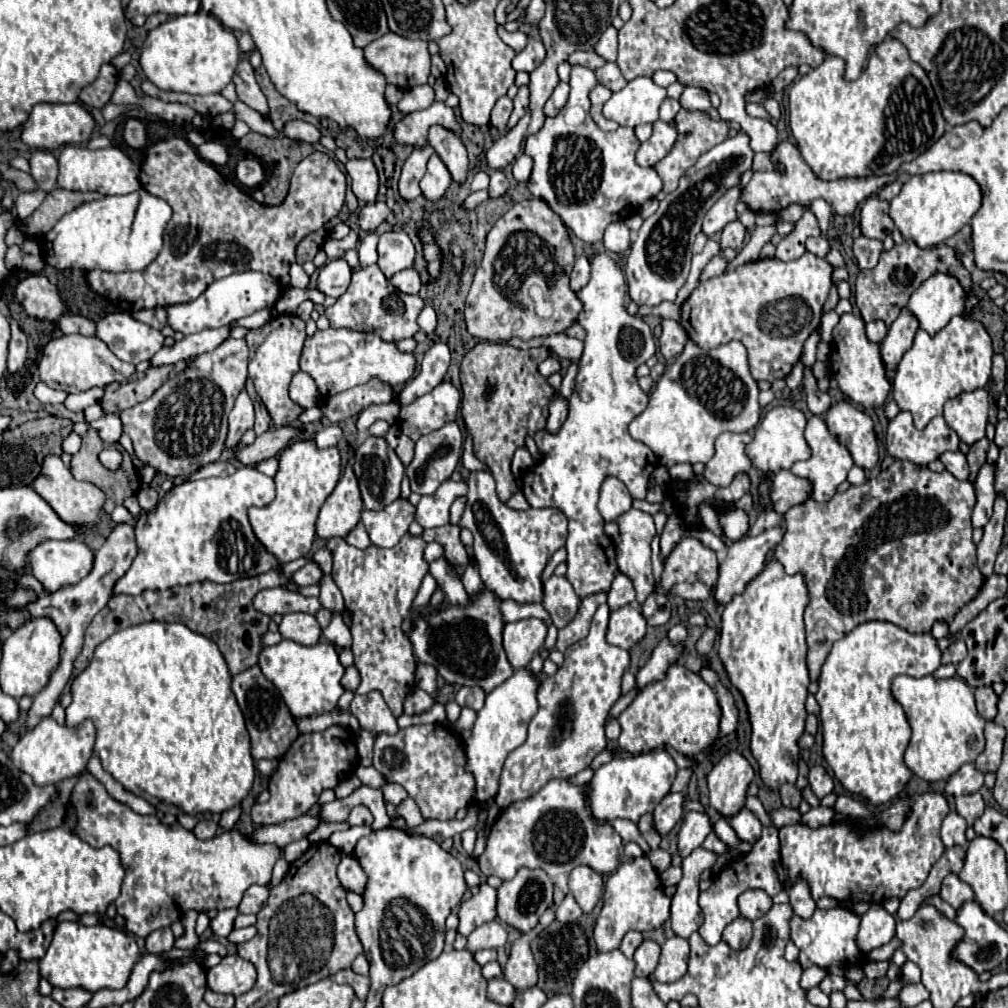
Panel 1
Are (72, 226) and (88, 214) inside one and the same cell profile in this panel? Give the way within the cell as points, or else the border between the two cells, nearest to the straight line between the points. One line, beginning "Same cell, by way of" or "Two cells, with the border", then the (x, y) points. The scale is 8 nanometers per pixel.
Same cell, by way of (79, 217)

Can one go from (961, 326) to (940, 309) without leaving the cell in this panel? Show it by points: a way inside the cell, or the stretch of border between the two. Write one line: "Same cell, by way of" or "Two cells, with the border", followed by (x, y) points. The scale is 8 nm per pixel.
Two cells, with the border (920, 328), (931, 335), (935, 335), (953, 317), (965, 315)

